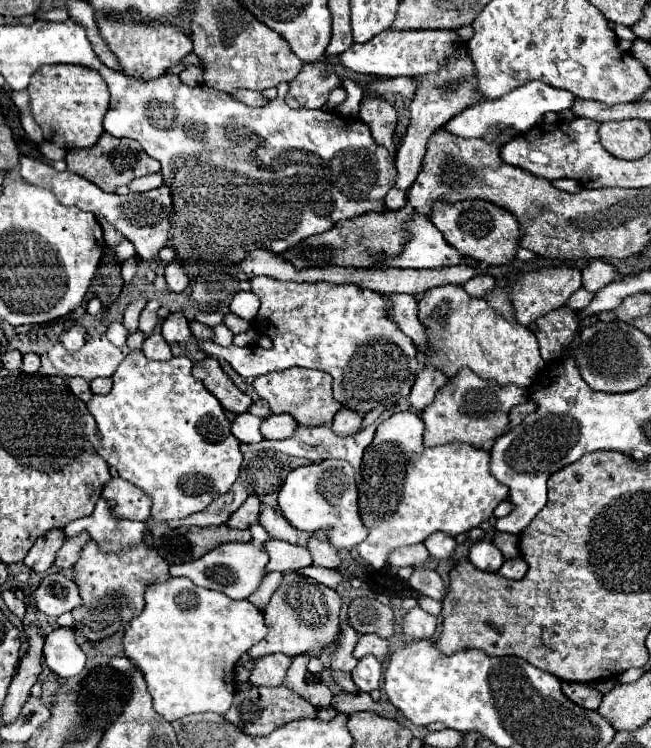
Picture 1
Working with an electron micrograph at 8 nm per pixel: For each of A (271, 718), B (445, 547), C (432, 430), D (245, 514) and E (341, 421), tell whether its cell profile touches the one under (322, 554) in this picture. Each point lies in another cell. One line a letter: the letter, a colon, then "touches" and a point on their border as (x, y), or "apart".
A: apart
B: apart
C: apart
D: apart
E: apart

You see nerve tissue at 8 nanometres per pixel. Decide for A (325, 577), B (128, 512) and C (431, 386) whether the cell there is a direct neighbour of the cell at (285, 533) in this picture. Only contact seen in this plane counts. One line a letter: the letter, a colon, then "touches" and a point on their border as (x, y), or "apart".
A: apart
B: apart
C: apart

